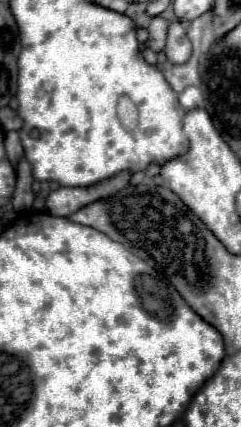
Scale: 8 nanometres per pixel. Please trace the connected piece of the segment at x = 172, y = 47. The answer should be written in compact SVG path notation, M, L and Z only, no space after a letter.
M175 21L169 25L165 55L167 55L167 61L171 63L185 63L191 57L191 41L181 21Z

